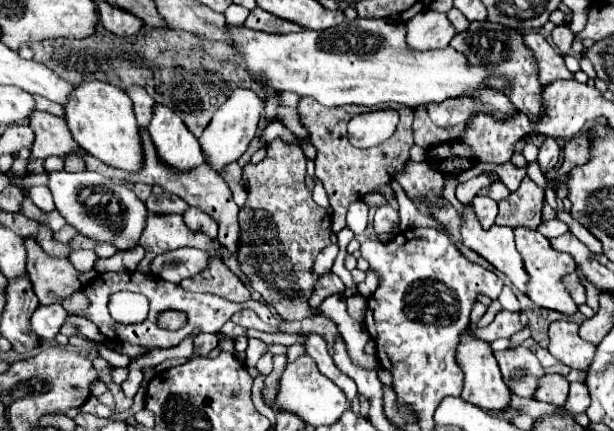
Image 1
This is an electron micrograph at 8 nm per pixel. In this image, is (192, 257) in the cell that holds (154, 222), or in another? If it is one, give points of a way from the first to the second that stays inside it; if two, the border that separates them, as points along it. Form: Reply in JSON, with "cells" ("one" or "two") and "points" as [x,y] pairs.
{"cells":"two","points":[[150,274],[150,262],[156,256],[165,254],[166,252],[171,252],[183,247],[192,247],[199,248],[200,250],[205,250],[209,255]]}

